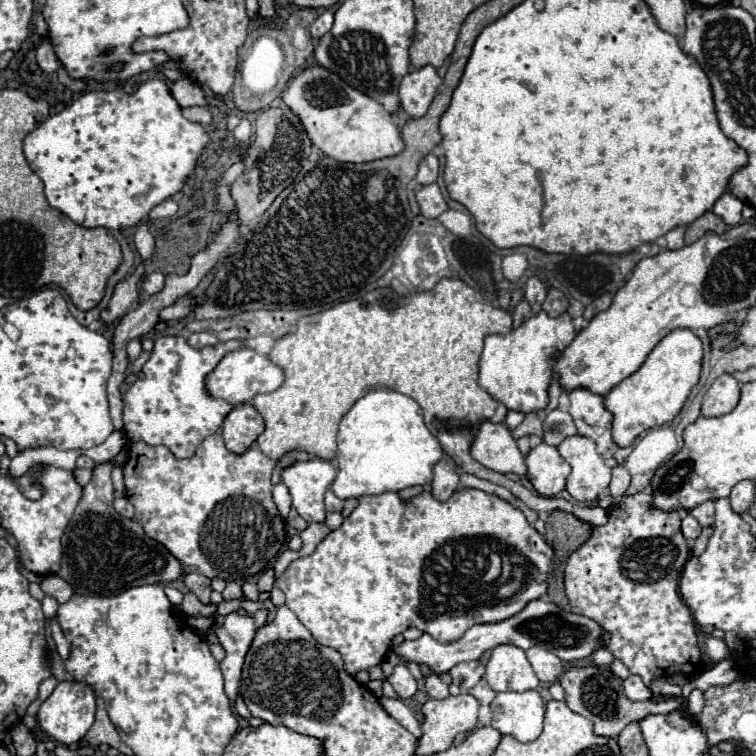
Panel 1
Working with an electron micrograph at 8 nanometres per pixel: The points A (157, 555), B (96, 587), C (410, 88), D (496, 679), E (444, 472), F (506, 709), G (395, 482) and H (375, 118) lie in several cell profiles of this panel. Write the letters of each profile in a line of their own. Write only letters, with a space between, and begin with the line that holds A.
A B
C
D
E
F
G
H

